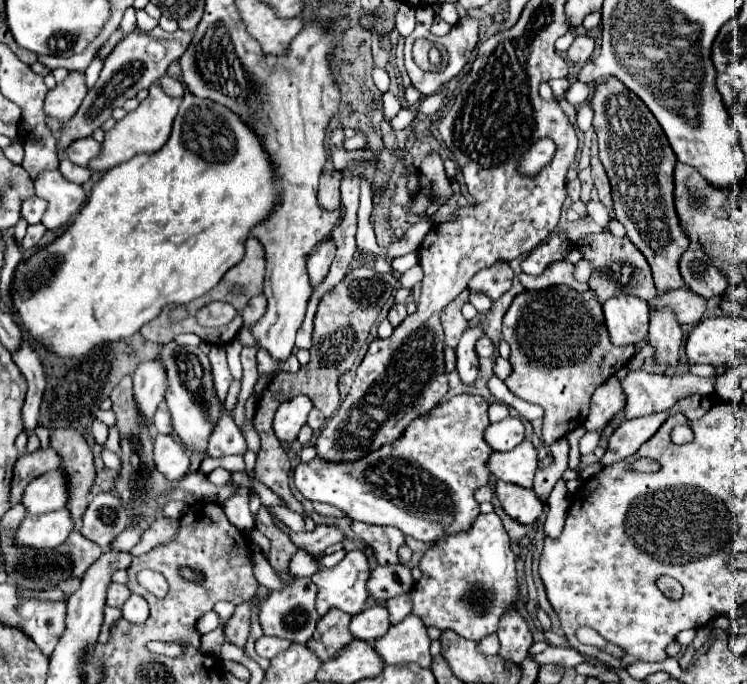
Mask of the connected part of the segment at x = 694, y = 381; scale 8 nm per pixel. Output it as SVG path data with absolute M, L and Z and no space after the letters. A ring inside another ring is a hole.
M714 365L716 375L714 377L698 377L692 373L682 373L682 375L656 375L656 373L646 373L646 371L630 371L624 379L622 379L622 389L626 393L626 419L634 419L634 417L644 417L650 413L658 413L658 411L666 411L670 409L676 401L690 397L690 395L712 395L714 393L714 385L716 385L716 377L726 375L730 367L720 367Z

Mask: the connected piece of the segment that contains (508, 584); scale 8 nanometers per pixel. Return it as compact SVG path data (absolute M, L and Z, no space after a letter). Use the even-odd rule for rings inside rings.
M496 513L478 515L474 525L466 533L458 533L456 537L444 537L434 543L422 557L420 565L422 577L412 589L412 613L424 621L424 625L436 625L438 629L452 629L466 639L480 641L486 635L492 635L498 627L500 615L518 601L518 581L514 569L514 553L510 549L510 537Z

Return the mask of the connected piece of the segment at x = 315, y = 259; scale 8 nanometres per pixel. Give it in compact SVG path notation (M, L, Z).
M324 239L320 243L320 247L308 257L308 275L310 275L310 281L312 285L316 287L328 273L332 261L334 261L334 255L336 255L336 243L334 239Z

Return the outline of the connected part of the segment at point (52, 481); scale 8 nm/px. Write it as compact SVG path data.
M56 469L36 477L26 487L22 503L32 515L64 509L68 505L68 485L66 485L64 471Z

